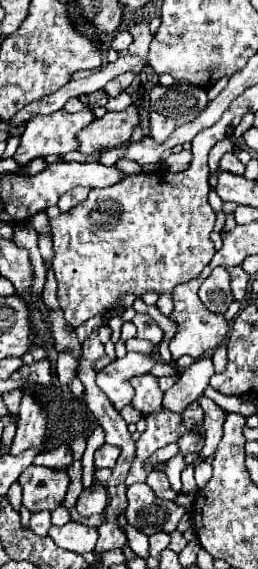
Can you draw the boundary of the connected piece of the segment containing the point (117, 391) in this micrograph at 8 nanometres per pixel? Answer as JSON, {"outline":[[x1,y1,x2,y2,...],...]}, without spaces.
{"outline":[[127,353,123,359,115,359,109,367,97,373,99,389,109,397,113,407,121,411,125,405,131,403,131,383,129,379,139,373,149,373,151,367,157,363,157,355,141,355,141,353]]}

